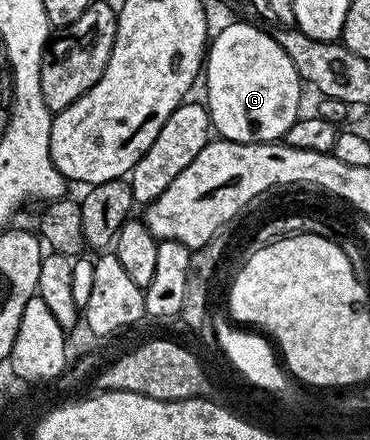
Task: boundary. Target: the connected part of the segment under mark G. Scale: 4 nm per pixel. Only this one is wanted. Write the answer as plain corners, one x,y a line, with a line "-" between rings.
236,23
210,40
210,47
206,53
206,81
206,107
210,113
211,127
220,128
221,137
239,144
273,143
277,138
283,137
293,120
301,115
302,81
298,70
294,70
290,58
286,58
284,51
277,48
275,39
270,38
269,33
267,36
266,33
259,32
252,24

